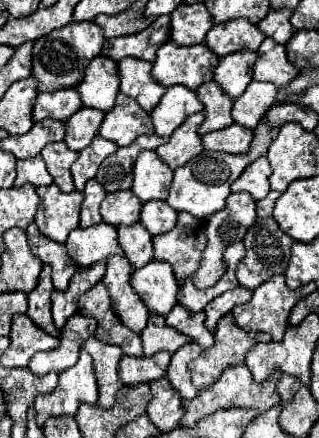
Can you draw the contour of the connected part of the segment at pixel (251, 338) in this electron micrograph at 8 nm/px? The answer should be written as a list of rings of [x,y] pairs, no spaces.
[[[225,314],[215,330],[215,344],[203,350],[197,360],[189,364],[191,380],[195,388],[211,386],[227,366],[241,364],[249,348],[257,342],[269,342],[271,336],[265,332],[245,332],[233,322],[233,314]]]

